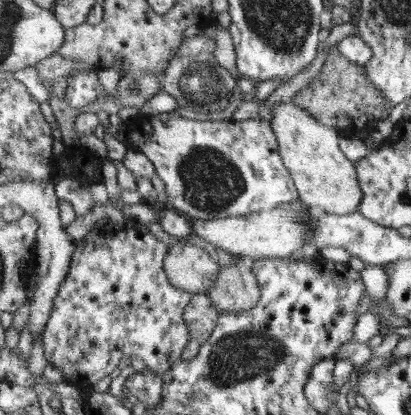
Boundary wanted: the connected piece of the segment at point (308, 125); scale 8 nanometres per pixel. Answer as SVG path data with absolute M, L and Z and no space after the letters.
M293 100L288 103L279 103L272 110L272 114L271 126L275 129L279 141L279 152L299 189L299 199L309 207L315 207L330 214L348 215L358 211L363 200L363 189L355 162L350 161L338 145L339 133L332 126L318 121L307 109L297 106Z

